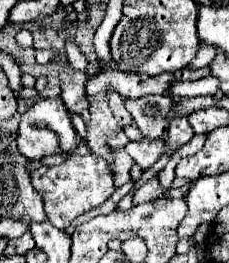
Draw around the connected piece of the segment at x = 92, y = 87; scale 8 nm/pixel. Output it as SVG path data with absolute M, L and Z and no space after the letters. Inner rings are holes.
M102 69L94 79L86 81L86 95L96 95L104 89L112 89L120 93L124 99L138 99L146 95L166 95L174 73L162 73L160 77L148 77L140 73L122 73L122 71L108 71Z

